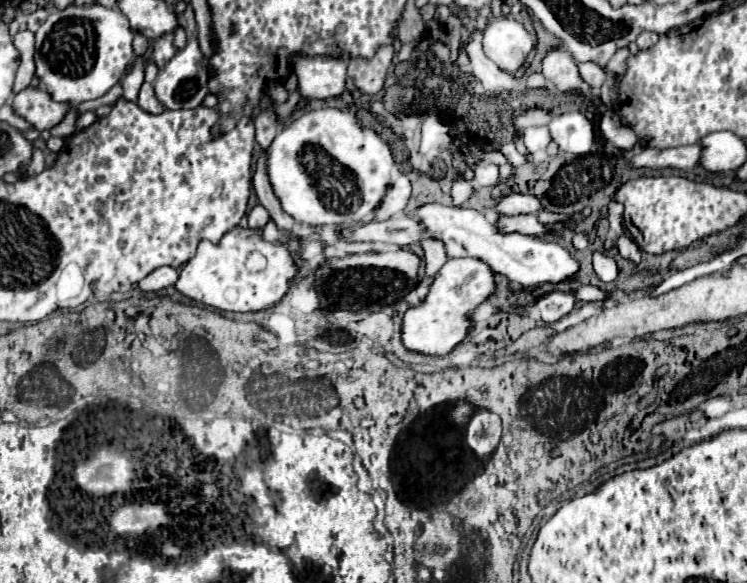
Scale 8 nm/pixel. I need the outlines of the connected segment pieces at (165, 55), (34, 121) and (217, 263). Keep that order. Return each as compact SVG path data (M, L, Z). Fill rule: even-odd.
M159 39L159 41L155 41L155 45L153 45L153 59L155 59L155 63L159 65L159 69L161 69L175 53L177 53L177 47L173 45L173 41L163 41L163 39Z
M25 87L13 95L11 105L15 115L29 121L37 131L49 131L59 125L71 107L67 103L57 103L53 95L41 87Z
M237 225L219 243L201 241L191 261L183 265L175 287L185 297L219 311L255 313L277 307L297 273L299 265L285 243L265 241L259 229Z

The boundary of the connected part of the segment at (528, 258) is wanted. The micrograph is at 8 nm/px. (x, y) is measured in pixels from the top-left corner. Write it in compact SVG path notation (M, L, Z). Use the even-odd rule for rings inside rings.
M429 203L415 211L415 219L423 223L425 235L437 237L445 243L449 257L477 257L487 261L495 273L501 273L509 281L521 285L569 283L579 273L579 261L559 243L547 243L521 233L505 233L489 217L475 209Z

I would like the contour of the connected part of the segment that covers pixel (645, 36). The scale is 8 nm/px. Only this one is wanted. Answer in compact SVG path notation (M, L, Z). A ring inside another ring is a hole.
M641 33L639 39L637 39L637 47L639 47L641 51L647 51L647 49L651 49L657 41L659 41L659 35L657 35L657 33Z

